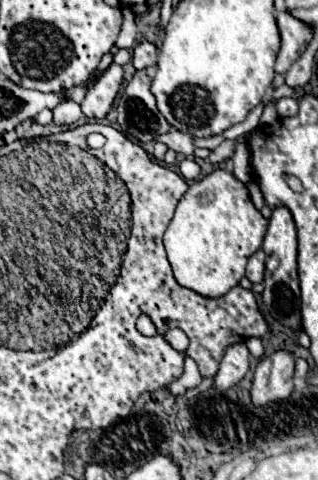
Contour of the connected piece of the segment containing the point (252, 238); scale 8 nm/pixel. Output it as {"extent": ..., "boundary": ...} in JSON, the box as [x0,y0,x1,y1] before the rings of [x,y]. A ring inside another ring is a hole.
{"extent":[164,170,268,298],"boundary":[[[214,170],[190,184],[164,234],[174,278],[206,298],[228,294],[244,278],[248,258],[262,246],[268,220],[254,208],[246,186],[224,170]]]}

